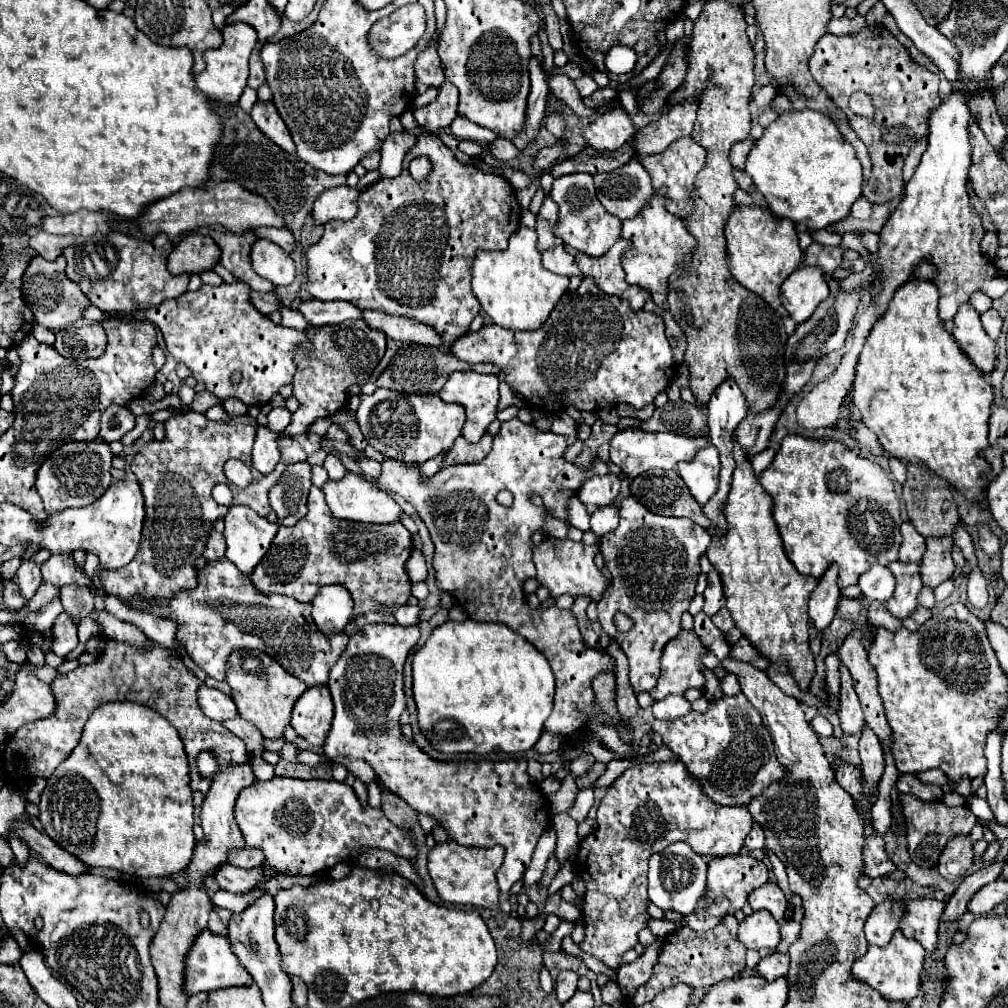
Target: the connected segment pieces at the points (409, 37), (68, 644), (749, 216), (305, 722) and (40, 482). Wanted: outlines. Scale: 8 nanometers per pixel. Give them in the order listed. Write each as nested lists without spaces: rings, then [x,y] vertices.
[[[407,4],[374,22],[368,44],[380,58],[398,58],[418,44],[425,31],[425,13],[419,4]]]
[[[62,612],[52,626],[52,650],[54,652],[70,652],[74,650],[78,644],[78,636],[76,636],[76,622]]]
[[[736,206],[724,226],[724,236],[728,242],[728,268],[734,280],[746,290],[758,294],[776,310],[782,318],[788,318],[786,308],[780,304],[782,282],[802,264],[802,250],[798,246],[796,228],[790,220],[776,218],[768,208],[760,206]]]
[[[312,686],[308,688],[296,702],[292,712],[292,728],[298,732],[298,736],[306,738],[310,744],[322,746],[330,722],[334,718],[334,706],[332,696],[328,694],[328,686]]]
[[[68,442],[54,450],[36,474],[36,488],[44,500],[44,510],[54,514],[66,508],[88,506],[98,500],[112,484],[112,450],[108,442]]]

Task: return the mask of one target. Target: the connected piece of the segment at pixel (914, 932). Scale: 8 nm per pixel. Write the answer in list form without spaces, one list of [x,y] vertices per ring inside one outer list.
[[[936,898],[906,900],[906,916],[900,930],[906,938],[918,940],[928,954],[934,954],[938,948],[938,924],[942,912],[944,902]]]

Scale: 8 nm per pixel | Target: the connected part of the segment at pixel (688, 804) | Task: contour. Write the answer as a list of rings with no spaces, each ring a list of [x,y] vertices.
[[[682,762],[634,764],[632,768],[624,770],[606,790],[606,796],[596,812],[596,830],[580,842],[578,854],[574,858],[574,874],[586,884],[584,906],[582,906],[586,938],[580,944],[580,948],[596,956],[608,968],[618,970],[622,964],[622,954],[638,944],[638,932],[646,928],[648,920],[652,918],[648,914],[650,898],[646,894],[646,872],[650,856],[674,842],[686,842],[698,854],[708,854],[708,856],[738,854],[740,848],[744,846],[744,838],[748,836],[752,824],[754,822],[746,806],[724,808],[712,802],[700,790],[700,782],[696,782],[696,778],[688,774]]]

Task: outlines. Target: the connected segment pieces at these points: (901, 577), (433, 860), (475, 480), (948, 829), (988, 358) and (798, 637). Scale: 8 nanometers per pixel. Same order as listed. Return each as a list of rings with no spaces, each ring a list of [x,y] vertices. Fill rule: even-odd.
[[[892,562],[888,568],[894,568],[896,578],[896,590],[894,596],[884,602],[886,610],[894,614],[898,620],[912,614],[912,610],[918,606],[918,594],[924,588],[920,578],[920,566],[912,562]]]
[[[446,840],[436,844],[428,854],[428,872],[434,880],[434,886],[442,900],[464,904],[464,906],[478,906],[478,908],[500,908],[500,888],[496,882],[496,870],[500,870],[504,860],[504,848],[466,848],[456,844],[454,840]]]
[[[512,418],[508,422],[502,422],[504,430],[500,430],[494,436],[492,452],[488,458],[484,458],[478,464],[464,464],[464,466],[442,466],[440,472],[436,472],[432,478],[420,478],[420,466],[414,462],[402,462],[384,458],[382,460],[382,472],[376,478],[376,482],[394,494],[400,494],[404,500],[408,500],[418,516],[428,526],[428,532],[432,536],[432,542],[436,546],[434,552],[434,570],[436,570],[436,584],[444,590],[456,596],[456,600],[462,604],[466,614],[472,620],[482,622],[502,622],[514,632],[528,638],[530,644],[534,644],[550,662],[552,672],[556,676],[556,696],[554,696],[554,710],[544,722],[544,730],[558,734],[558,736],[572,736],[574,732],[580,732],[588,728],[590,720],[604,720],[596,716],[594,712],[594,694],[590,688],[590,680],[596,676],[596,672],[608,668],[614,670],[614,662],[610,656],[586,648],[582,644],[576,618],[570,610],[558,610],[558,608],[538,608],[530,610],[526,604],[526,596],[522,590],[522,582],[536,576],[534,562],[532,562],[532,534],[542,528],[548,516],[554,516],[562,522],[568,522],[568,500],[576,496],[580,486],[588,478],[610,474],[610,468],[604,460],[594,458],[592,466],[578,466],[574,462],[564,460],[564,452],[568,448],[566,436],[554,434],[552,430],[540,432],[532,424],[524,424],[518,418]],[[500,490],[510,490],[514,494],[514,504],[510,508],[496,502],[496,494]],[[536,492],[542,496],[544,506],[534,506],[530,502],[530,494]]]
[[[900,794],[900,808],[906,826],[906,840],[908,840],[908,854],[914,864],[922,868],[932,868],[938,862],[946,842],[956,834],[968,834],[976,824],[976,816],[970,812],[968,806],[946,806],[940,800],[924,802],[912,794]]]
[[[970,304],[960,306],[950,332],[976,368],[980,368],[984,374],[994,370],[996,342],[986,334],[980,322],[980,314]]]
[[[736,436],[732,442],[736,468],[730,482],[728,502],[724,504],[728,530],[724,530],[724,534],[712,534],[712,544],[708,546],[706,556],[722,578],[726,608],[736,626],[766,658],[772,662],[788,662],[792,676],[800,688],[806,690],[814,676],[814,658],[808,650],[806,608],[810,592],[818,586],[818,580],[800,574],[784,554],[782,538],[772,518],[772,496],[760,486],[748,454],[744,454]]]

